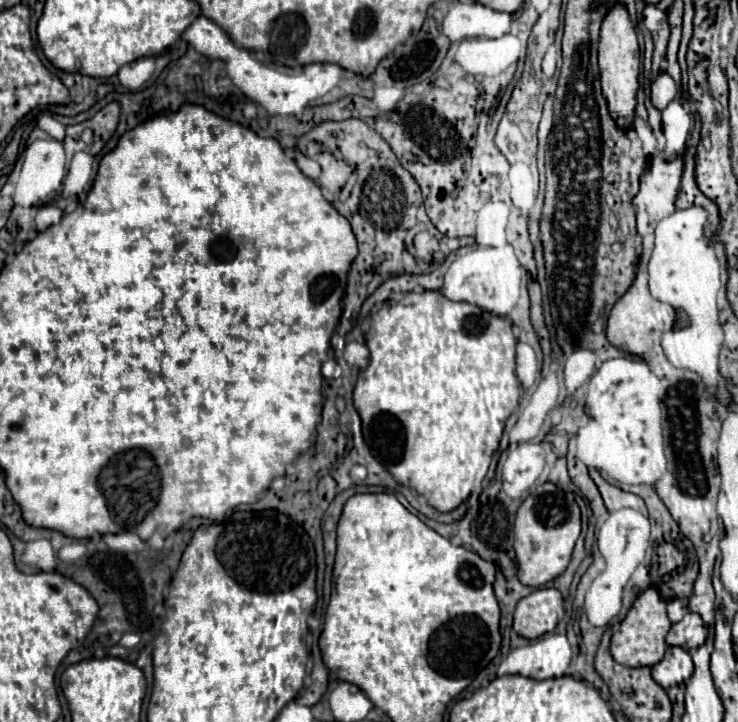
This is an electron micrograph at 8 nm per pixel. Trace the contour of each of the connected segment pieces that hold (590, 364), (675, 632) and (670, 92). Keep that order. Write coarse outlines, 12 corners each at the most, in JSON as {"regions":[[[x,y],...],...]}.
{"regions":[[[575,349],[564,366],[566,391],[574,393],[594,373],[594,353]],[[688,611],[666,643],[692,651],[704,645],[708,625]],[[668,73],[652,83],[652,105],[662,111],[678,87]]]}

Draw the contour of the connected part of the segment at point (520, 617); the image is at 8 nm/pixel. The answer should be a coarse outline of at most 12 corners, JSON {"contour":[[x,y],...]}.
{"contour":[[558,589],[520,599],[514,631],[526,639],[550,633],[564,617]]}

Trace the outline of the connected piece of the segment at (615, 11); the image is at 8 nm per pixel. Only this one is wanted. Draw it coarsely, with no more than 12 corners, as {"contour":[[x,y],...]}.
{"contour":[[628,11],[600,29],[600,82],[618,129],[634,127],[638,41]]}

